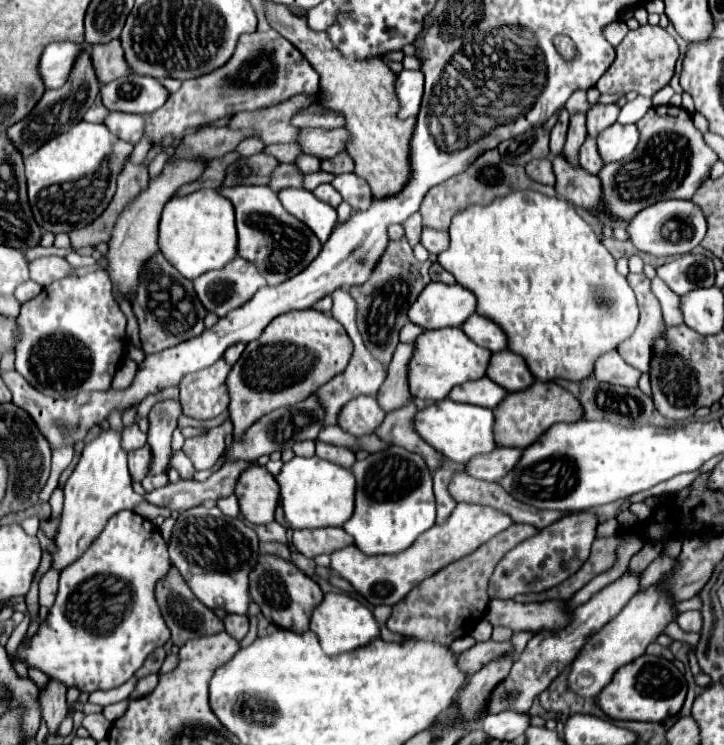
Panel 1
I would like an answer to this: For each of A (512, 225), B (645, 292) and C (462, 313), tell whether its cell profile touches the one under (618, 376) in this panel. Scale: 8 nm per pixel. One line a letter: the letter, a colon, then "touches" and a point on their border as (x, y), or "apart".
A: touches (600, 356)
B: touches (628, 363)
C: apart

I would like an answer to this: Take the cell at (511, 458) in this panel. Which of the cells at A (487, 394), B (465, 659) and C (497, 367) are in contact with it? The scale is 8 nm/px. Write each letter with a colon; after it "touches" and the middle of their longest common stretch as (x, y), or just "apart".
A: apart
B: apart
C: apart

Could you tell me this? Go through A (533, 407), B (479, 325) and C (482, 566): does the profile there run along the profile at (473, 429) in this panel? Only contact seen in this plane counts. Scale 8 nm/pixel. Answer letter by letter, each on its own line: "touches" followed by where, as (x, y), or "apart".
A: touches (492, 428)
B: apart
C: apart

